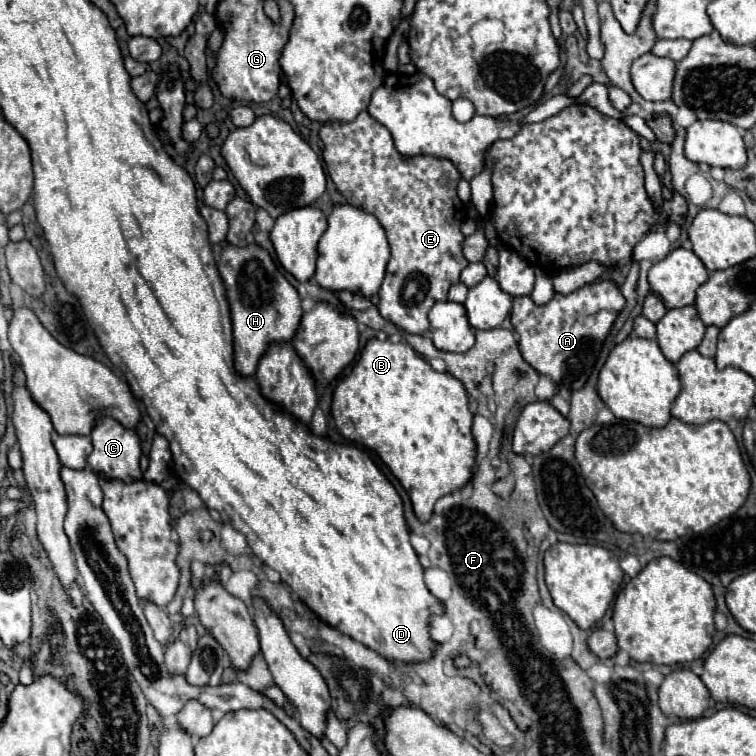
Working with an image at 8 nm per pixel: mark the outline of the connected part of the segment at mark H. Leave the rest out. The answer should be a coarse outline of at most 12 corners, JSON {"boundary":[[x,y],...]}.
{"boundary":[[259,244],[217,262],[233,322],[235,370],[253,376],[289,342],[297,290]]}

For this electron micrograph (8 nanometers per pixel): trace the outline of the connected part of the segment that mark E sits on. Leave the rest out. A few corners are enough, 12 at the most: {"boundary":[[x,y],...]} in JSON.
{"boundary":[[369,112],[323,162],[391,246],[381,316],[409,334],[469,264],[451,160],[403,160]]}

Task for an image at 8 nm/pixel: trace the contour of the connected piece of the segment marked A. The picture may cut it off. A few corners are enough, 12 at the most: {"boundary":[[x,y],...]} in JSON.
{"boundary":[[597,280],[539,306],[513,298],[519,352],[581,390],[625,298]]}

